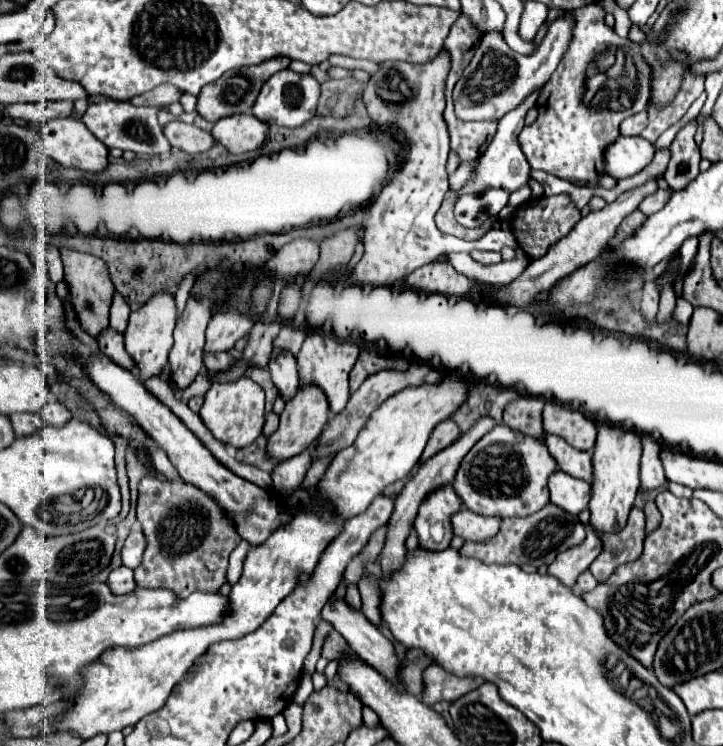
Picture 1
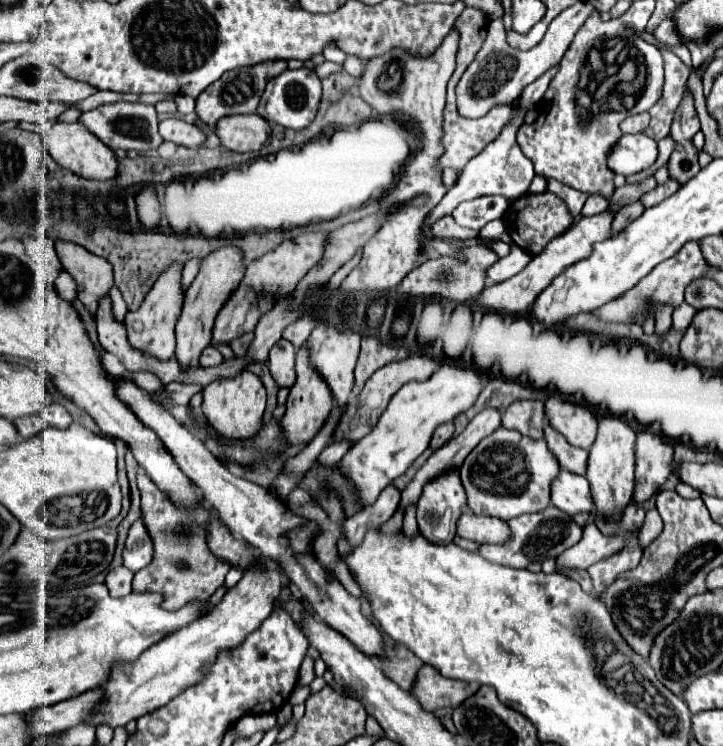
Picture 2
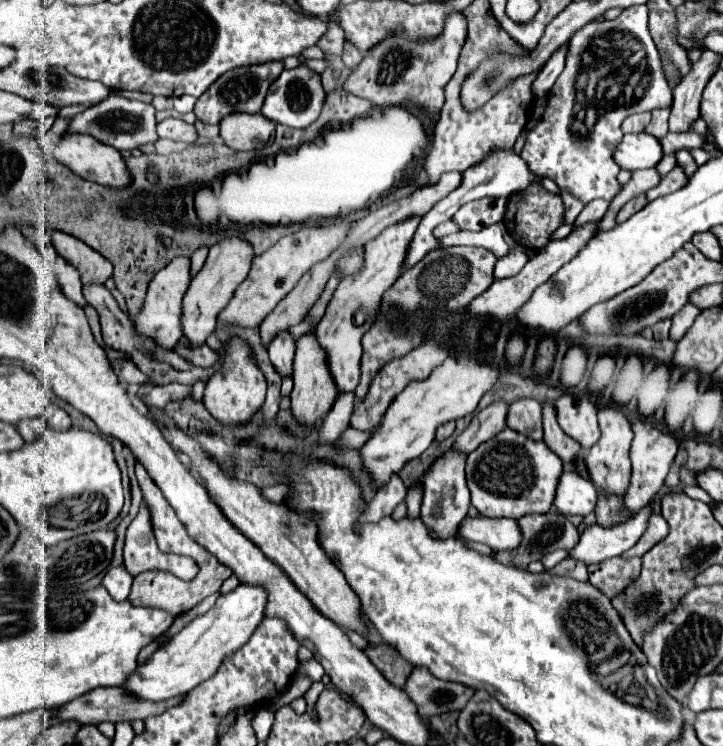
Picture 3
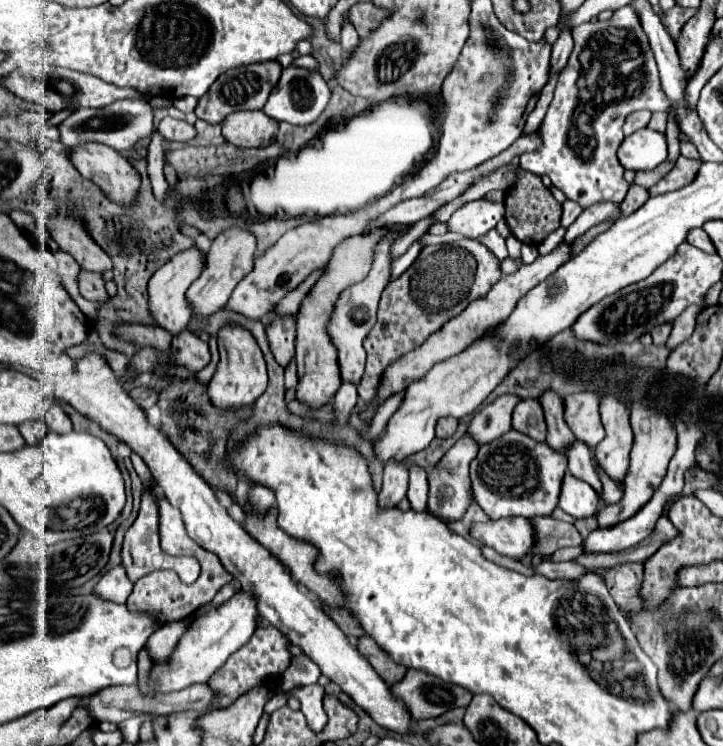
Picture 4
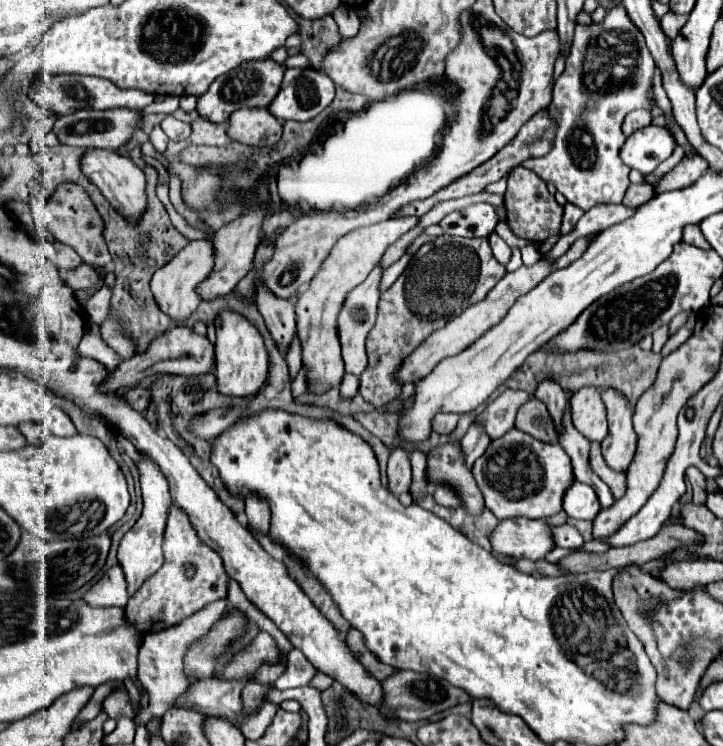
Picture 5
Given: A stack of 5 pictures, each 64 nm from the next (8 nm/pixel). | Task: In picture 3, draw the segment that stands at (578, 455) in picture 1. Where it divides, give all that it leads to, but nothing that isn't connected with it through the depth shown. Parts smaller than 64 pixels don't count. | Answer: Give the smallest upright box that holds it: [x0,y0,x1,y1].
[542,402,580,464]

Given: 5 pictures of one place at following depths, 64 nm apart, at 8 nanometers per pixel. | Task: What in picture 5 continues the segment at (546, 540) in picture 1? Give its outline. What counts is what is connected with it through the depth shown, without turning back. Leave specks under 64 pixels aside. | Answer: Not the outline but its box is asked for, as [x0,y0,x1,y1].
[552,524,582,548]

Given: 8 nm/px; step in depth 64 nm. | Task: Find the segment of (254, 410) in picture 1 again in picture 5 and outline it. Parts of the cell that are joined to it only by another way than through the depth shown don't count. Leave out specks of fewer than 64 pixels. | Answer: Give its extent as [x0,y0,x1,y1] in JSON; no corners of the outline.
[216,308,268,396]

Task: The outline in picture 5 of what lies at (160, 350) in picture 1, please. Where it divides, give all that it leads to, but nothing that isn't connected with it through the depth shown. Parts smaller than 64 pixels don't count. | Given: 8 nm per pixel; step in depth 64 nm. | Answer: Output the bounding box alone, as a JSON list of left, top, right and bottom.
[152,240,214,320]

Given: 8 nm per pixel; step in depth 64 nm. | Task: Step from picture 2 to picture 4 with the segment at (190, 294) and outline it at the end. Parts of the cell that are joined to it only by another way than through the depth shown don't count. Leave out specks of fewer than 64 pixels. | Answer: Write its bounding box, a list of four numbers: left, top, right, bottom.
[186,226,256,318]

